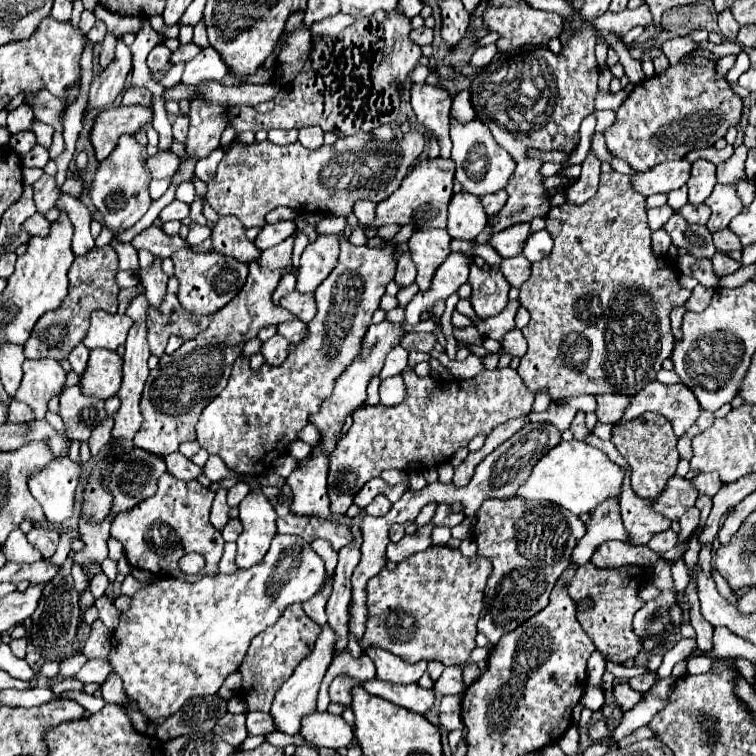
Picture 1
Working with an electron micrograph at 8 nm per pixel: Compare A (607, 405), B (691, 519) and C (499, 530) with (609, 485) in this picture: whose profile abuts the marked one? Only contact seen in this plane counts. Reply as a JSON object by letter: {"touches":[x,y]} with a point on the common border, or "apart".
{"A":"apart","B":"apart","C":{"touches":[550,501]}}

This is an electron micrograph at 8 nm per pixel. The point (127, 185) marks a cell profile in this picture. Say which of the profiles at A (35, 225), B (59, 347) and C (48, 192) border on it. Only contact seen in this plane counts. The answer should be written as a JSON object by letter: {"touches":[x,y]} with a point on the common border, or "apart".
{"A":"apart","B":{"touches":[117,255]},"C":"apart"}

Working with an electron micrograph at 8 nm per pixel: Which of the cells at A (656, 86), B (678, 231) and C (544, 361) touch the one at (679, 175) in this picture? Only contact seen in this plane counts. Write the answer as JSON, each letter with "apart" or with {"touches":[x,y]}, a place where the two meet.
{"A":{"touches":[660,162]},"B":"apart","C":{"touches":[635,188]}}

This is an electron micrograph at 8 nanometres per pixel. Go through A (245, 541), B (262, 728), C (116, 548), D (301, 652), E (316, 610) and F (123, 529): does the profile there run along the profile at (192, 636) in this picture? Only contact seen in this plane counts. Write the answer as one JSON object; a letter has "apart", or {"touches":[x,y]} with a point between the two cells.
{"A":{"touches":[261,559]},"B":"apart","C":"apart","D":{"touches":[264,630]},"E":{"touches":[314,594]},"F":{"touches":[186,578]}}

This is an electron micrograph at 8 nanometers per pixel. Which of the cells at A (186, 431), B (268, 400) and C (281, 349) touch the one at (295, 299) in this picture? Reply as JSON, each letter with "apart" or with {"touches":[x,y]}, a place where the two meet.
{"A":{"touches":[287,310]},"B":{"touches":[316,308]},"C":"apart"}

